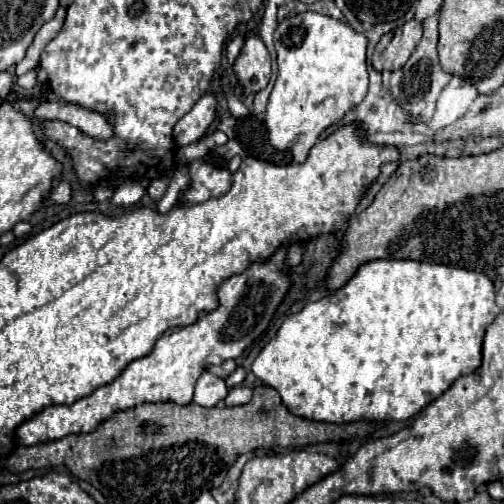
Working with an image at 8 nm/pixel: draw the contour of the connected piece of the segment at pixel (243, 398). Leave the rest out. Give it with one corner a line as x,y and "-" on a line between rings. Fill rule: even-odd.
234,386
232,390
230,390
230,394
226,396
226,404
246,404
246,402
250,402
252,400
252,390
250,388
244,388
244,386

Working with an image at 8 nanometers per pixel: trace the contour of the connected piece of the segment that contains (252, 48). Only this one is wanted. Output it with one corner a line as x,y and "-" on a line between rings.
260,36
246,38
242,52
234,64
234,72
248,94
256,94
258,90
266,88
272,76
272,64
270,64
270,54
264,48

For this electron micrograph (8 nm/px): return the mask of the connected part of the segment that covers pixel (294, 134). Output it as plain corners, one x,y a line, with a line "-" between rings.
304,12
278,24
274,44
278,52
278,78
266,106
268,140
276,150
288,150
296,162
304,162
318,136
364,100
368,92
368,40
340,20
318,12

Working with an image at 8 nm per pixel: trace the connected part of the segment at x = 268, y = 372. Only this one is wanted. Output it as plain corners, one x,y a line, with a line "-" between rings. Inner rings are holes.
372,260
358,268
356,276
350,278
350,282
334,292
328,298
322,298
318,302
306,304
298,314
284,320
276,336
264,346
264,350
258,354
258,358
252,364
252,372
268,386
276,388
282,396
284,406
294,414
308,420
324,420
324,422
357,422
366,418
370,422
387,424
390,422
406,422
414,414
418,414
422,408
426,408
430,402
434,402
442,392
446,392
454,380
458,380
464,374
470,374
480,368
482,360
482,340
488,324
494,322
494,318
500,314
500,306
494,300
494,284
488,276
482,272
472,272
464,268
450,268
442,264
428,264
428,262
416,262
416,260

